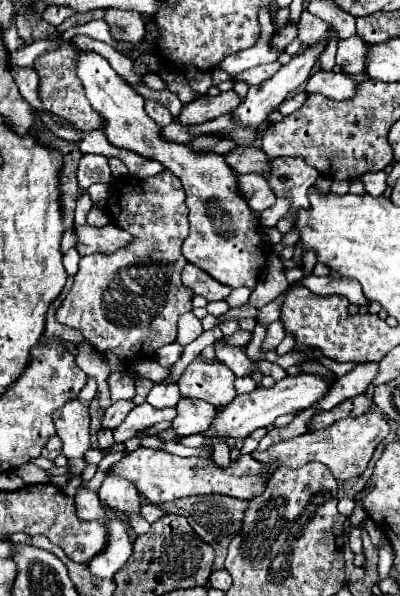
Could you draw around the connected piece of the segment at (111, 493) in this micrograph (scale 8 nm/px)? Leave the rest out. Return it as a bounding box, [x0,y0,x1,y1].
[98,476,151,534]

